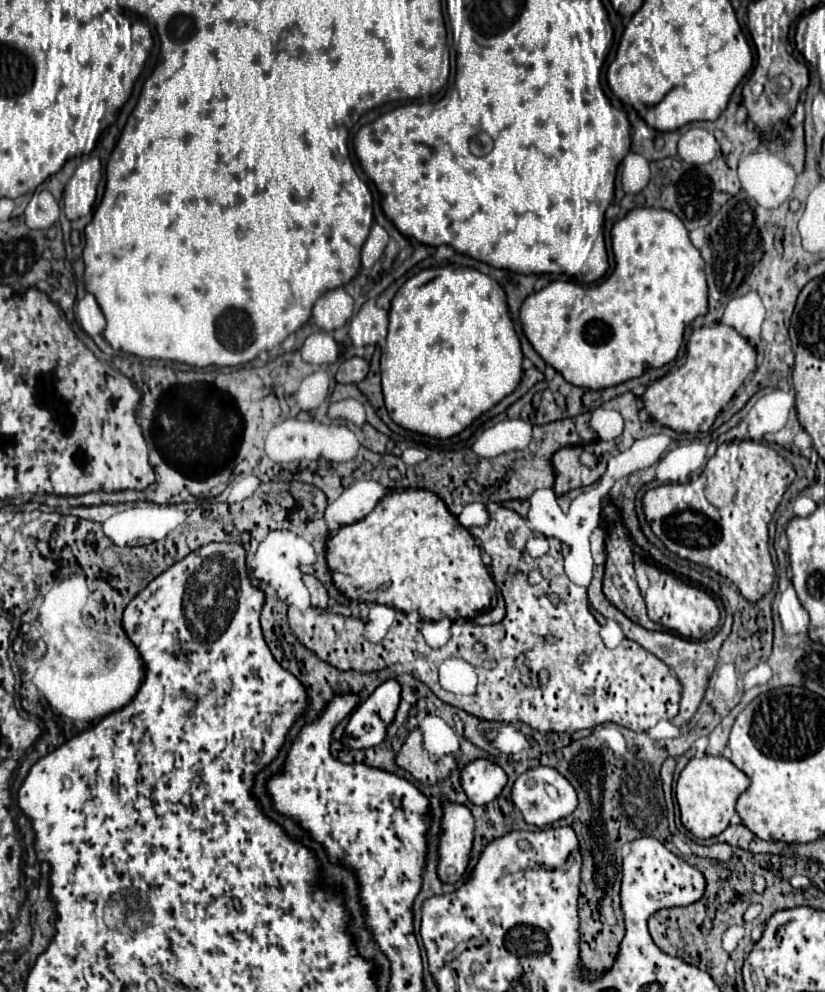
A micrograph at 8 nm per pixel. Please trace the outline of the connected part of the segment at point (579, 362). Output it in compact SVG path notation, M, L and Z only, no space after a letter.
M635 208L615 222L611 236L617 266L609 280L595 286L555 280L543 290L527 296L521 306L523 332L537 354L569 384L591 390L639 378L647 366L661 368L669 364L681 348L685 328L695 318L707 314L705 262L675 214L661 208Z

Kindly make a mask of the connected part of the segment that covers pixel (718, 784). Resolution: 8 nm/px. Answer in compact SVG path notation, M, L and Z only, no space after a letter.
M693 756L683 768L675 788L683 826L703 840L721 834L729 826L729 820L735 814L735 802L739 794L749 788L749 782L751 780L725 756Z

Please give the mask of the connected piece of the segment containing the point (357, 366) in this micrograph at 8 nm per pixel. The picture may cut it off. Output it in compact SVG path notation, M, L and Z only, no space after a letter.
M355 356L355 358L345 360L339 366L335 380L339 384L357 384L357 382L361 382L367 376L367 372L369 372L369 364L363 358L357 358Z

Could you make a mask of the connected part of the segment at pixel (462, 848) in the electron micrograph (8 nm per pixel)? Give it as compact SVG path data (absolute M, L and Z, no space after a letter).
M443 800L443 834L439 844L439 878L443 882L457 882L469 860L473 844L473 816L469 808L461 804L449 804Z

